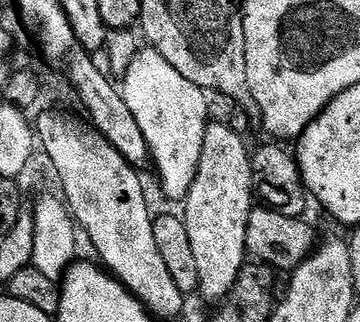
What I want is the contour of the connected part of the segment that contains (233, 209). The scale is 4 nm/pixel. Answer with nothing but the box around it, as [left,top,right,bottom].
[182,122,254,303]

